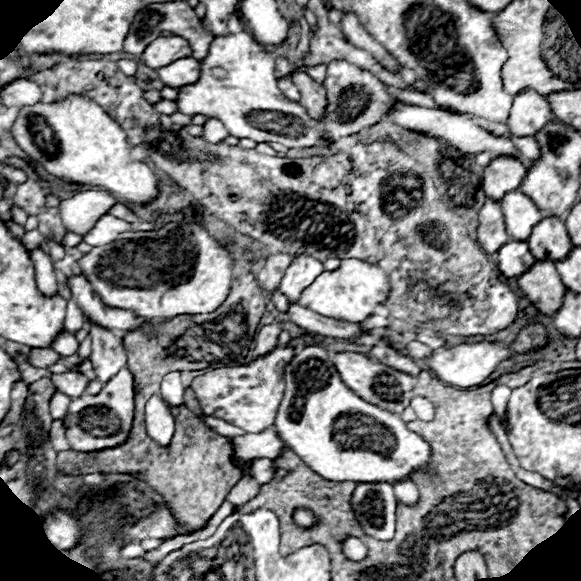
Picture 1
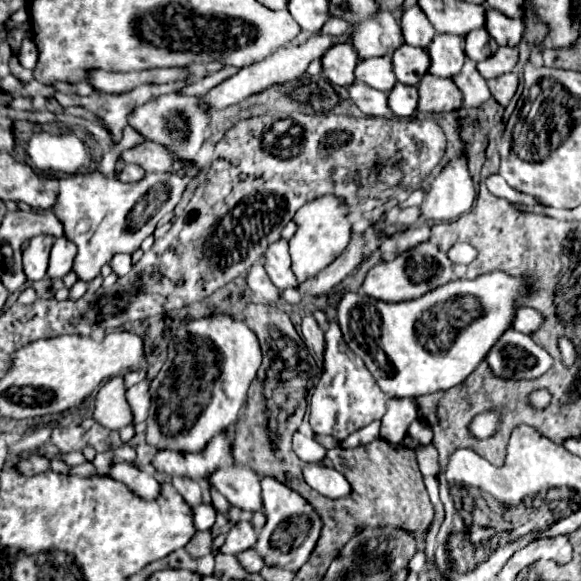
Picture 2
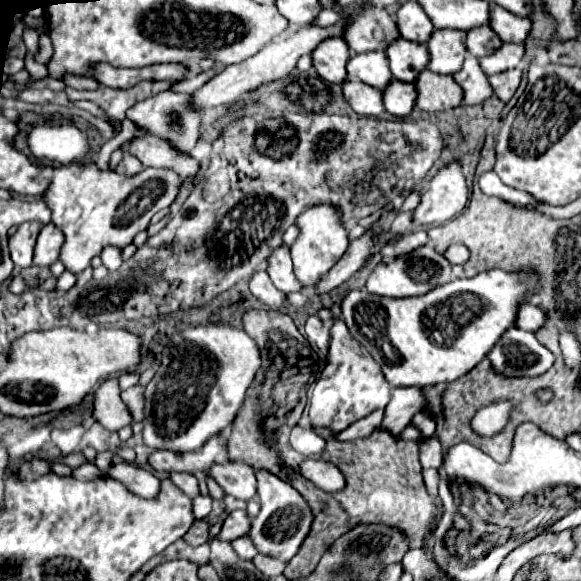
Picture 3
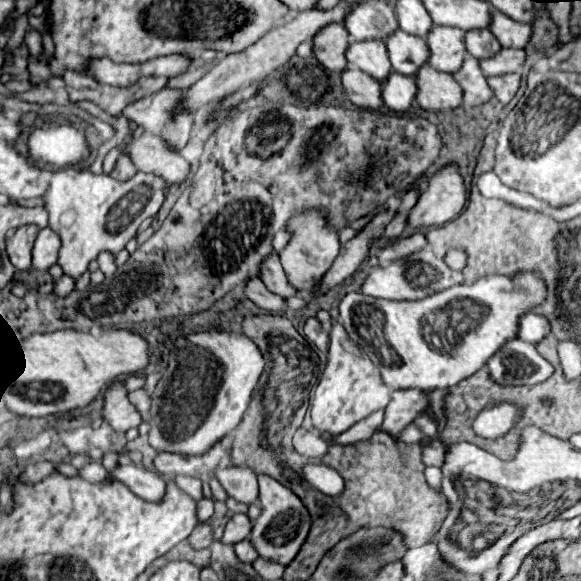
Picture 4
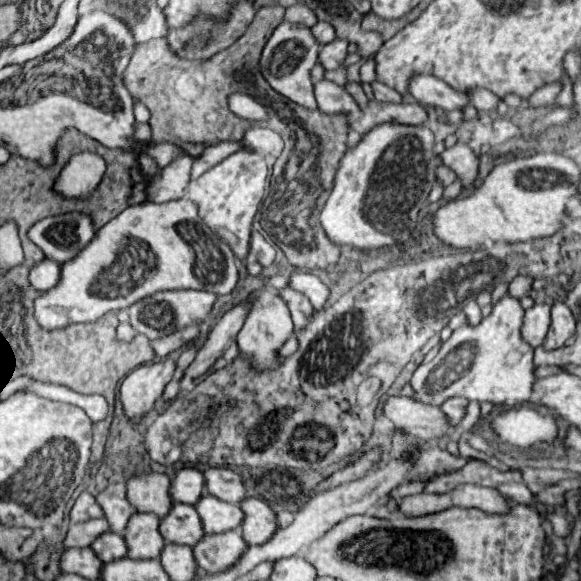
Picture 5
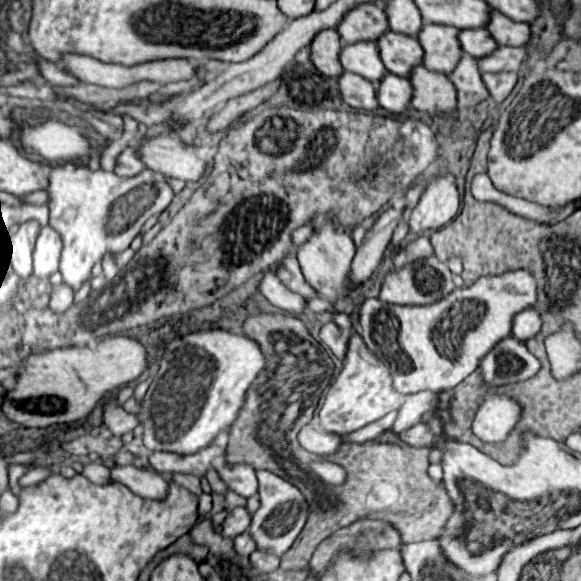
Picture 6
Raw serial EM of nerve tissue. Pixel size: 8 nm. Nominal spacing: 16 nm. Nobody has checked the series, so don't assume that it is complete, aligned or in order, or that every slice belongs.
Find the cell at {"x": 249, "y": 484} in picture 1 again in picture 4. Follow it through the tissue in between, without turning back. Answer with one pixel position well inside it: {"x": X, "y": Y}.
{"x": 433, "y": 451}

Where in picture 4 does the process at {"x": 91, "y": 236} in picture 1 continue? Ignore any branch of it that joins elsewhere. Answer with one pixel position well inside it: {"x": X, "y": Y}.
{"x": 141, "y": 398}

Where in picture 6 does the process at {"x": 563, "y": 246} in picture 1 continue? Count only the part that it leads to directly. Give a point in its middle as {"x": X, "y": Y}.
{"x": 399, "y": 53}

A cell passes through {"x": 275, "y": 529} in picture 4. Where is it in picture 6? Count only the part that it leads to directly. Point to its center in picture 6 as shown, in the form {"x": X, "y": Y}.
{"x": 281, "y": 519}

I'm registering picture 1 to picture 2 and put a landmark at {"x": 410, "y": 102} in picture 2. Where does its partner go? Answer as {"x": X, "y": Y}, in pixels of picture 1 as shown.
{"x": 518, "y": 268}

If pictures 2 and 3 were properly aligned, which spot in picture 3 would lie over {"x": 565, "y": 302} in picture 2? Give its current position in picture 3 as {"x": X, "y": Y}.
{"x": 563, "y": 300}

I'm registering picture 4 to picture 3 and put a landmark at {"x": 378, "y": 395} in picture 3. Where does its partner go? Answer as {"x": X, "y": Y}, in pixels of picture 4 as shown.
{"x": 378, "y": 396}

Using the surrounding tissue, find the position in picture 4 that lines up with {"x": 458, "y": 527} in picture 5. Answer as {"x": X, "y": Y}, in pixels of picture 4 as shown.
{"x": 136, "y": 42}

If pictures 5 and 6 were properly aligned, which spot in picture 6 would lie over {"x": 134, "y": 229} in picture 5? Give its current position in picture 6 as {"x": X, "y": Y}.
{"x": 448, "y": 366}

